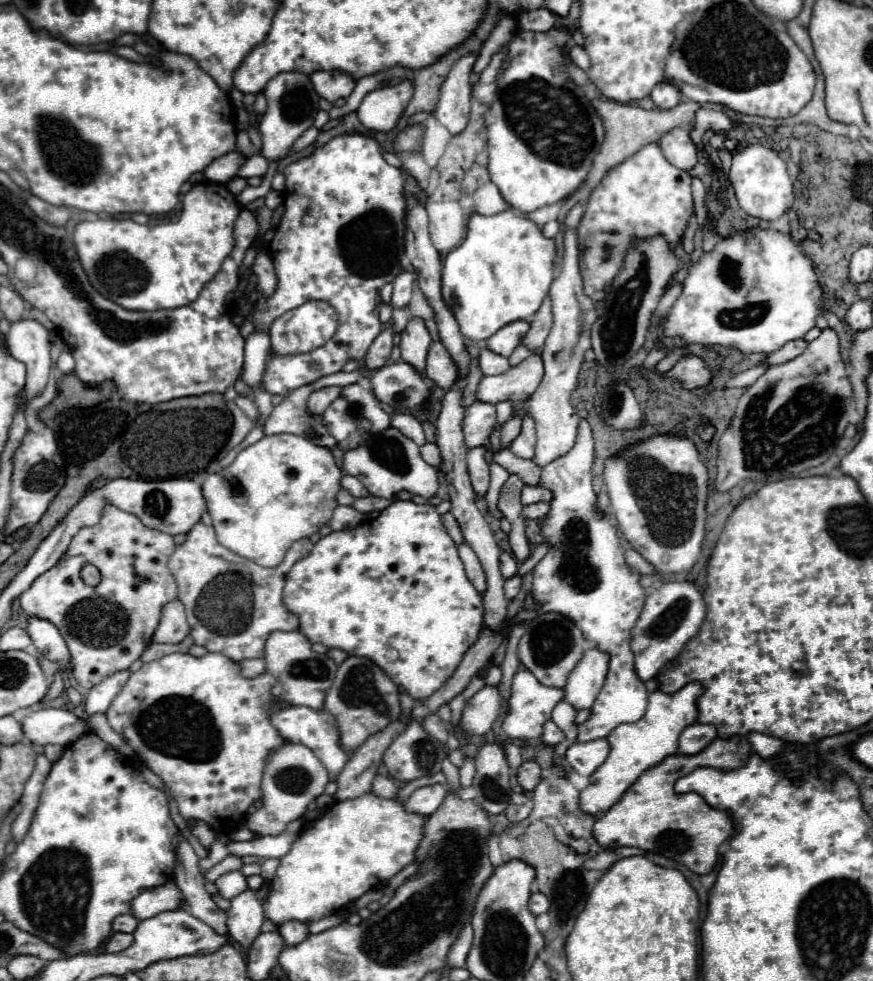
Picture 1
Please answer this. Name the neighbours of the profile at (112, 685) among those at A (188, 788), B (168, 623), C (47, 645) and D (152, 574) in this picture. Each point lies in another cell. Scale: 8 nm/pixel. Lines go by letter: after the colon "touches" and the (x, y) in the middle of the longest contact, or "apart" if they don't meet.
A: touches (120, 692)
B: apart
C: apart
D: touches (106, 676)

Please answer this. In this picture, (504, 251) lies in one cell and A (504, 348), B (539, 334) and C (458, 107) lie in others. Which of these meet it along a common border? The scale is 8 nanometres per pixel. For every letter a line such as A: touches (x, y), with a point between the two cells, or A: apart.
A: touches (504, 326)
B: touches (538, 308)
C: apart

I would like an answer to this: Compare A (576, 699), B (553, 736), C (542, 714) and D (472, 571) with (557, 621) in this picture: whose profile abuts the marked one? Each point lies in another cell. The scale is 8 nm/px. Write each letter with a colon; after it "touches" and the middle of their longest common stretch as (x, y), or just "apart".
A: touches (575, 666)
B: apart
C: touches (538, 680)
D: apart

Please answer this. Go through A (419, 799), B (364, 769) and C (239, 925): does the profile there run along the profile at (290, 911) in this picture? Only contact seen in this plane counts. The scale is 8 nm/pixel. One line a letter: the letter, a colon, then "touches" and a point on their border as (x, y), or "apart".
A: touches (413, 812)
B: touches (353, 798)
C: touches (263, 911)

